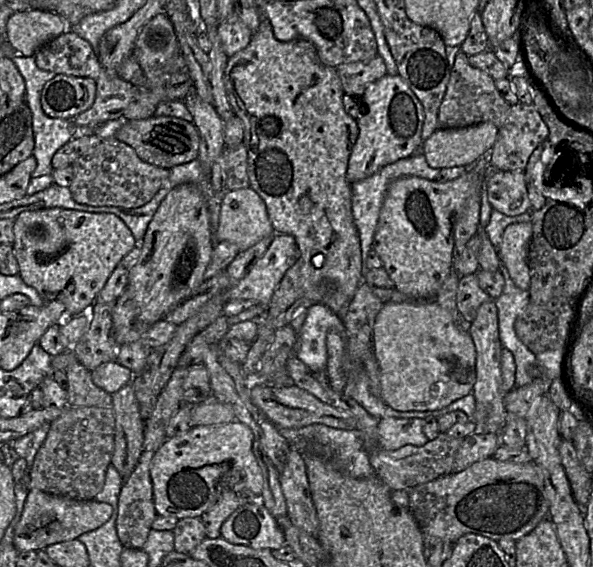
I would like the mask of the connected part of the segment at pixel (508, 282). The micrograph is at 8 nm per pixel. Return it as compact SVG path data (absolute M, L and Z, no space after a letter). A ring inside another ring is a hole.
M502 264L498 270L505 281L502 294L494 300L498 310L500 341L502 346L514 355L516 363L515 387L522 387L533 382L534 379L528 374L528 367L538 363L537 355L521 342L515 332L517 317L530 303L529 292L515 285Z

